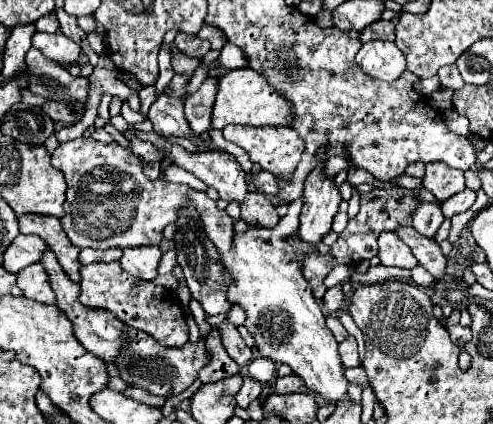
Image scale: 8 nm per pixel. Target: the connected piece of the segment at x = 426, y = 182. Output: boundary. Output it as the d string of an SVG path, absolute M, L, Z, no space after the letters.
M429 162L427 172L423 176L423 186L437 200L445 202L453 194L465 190L465 176L463 176L463 170L457 170L439 162Z

